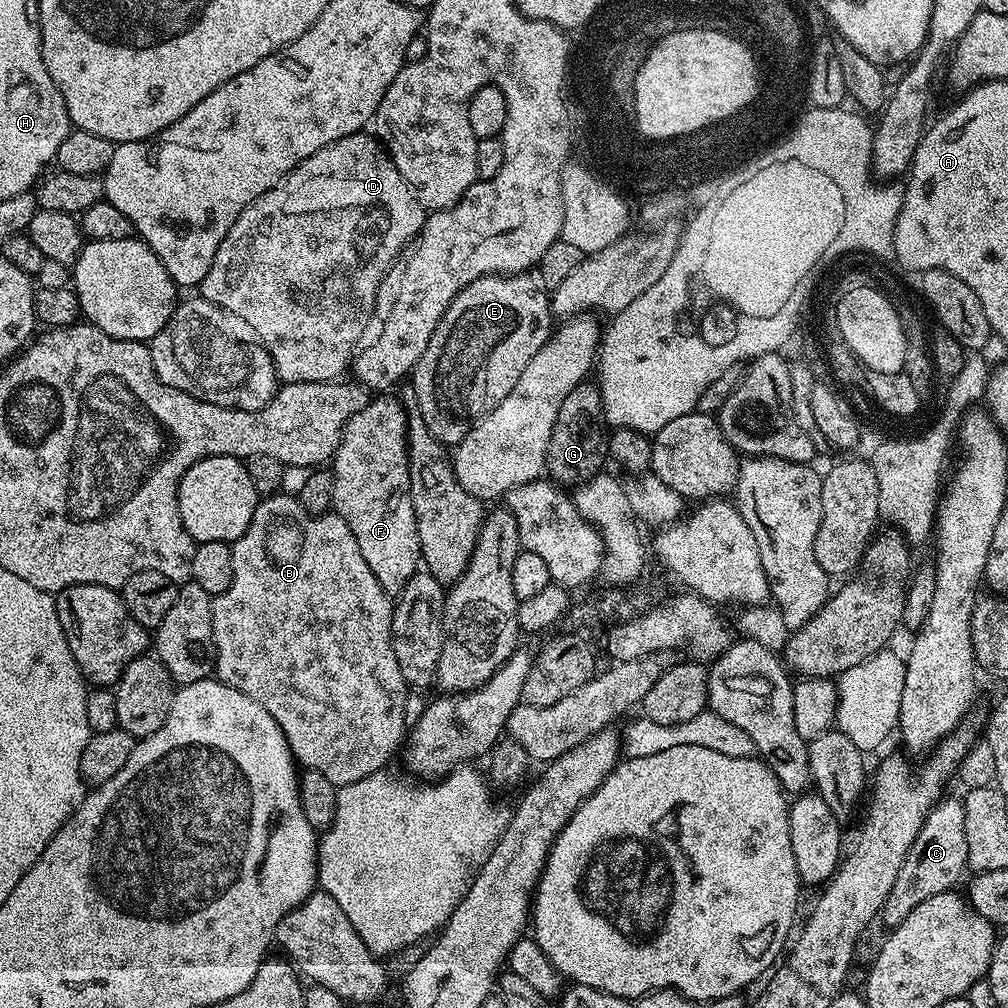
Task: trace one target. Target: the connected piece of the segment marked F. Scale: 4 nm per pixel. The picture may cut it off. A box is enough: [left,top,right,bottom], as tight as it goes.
[330,442,421,594]

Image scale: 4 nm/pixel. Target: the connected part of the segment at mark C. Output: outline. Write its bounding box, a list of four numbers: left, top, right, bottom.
[882,795,968,929]

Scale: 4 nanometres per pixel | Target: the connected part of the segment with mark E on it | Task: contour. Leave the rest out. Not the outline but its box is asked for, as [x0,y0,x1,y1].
[410,272,553,445]

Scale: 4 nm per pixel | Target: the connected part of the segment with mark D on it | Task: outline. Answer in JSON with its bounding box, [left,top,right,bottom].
[198,132,426,383]

